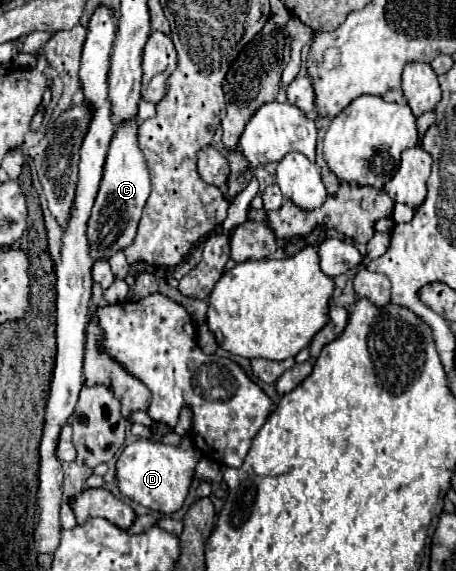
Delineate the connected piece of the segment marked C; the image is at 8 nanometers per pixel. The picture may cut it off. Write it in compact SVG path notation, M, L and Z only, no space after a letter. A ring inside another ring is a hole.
M132 117L132 121L124 121L124 125L118 125L114 131L114 137L108 147L106 163L104 163L100 191L88 221L86 235L90 243L90 255L94 261L110 259L116 251L126 249L134 241L136 227L148 197L150 197L150 173L148 173L144 155L140 153L138 125L136 125L136 119Z

